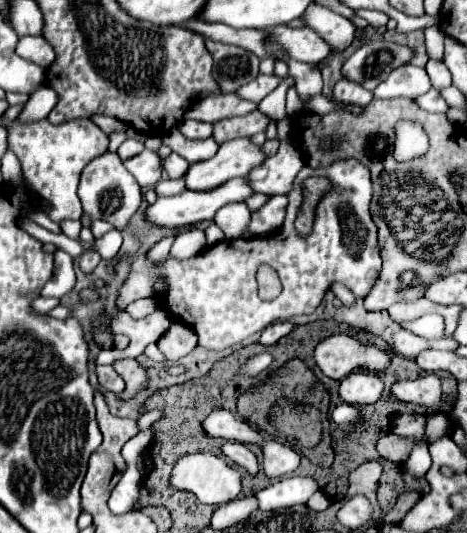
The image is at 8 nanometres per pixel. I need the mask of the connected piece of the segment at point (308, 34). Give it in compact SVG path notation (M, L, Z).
M280 25L270 31L270 43L280 45L290 53L290 57L304 63L320 63L330 55L330 45L308 27L292 29Z

